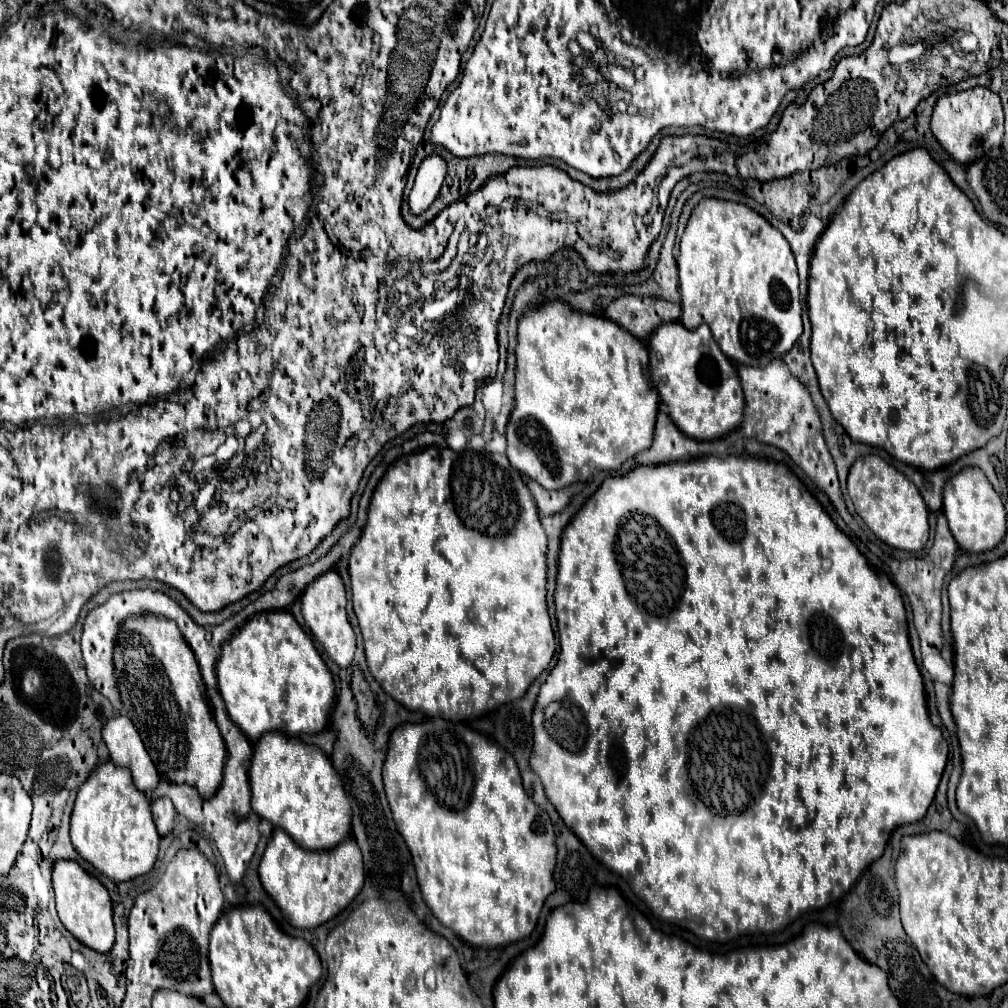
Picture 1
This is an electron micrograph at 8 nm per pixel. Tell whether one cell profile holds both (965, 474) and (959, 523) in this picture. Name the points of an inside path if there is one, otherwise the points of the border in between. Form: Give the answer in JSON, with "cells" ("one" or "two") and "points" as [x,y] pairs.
{"cells":"one","points":[[968,523]]}

